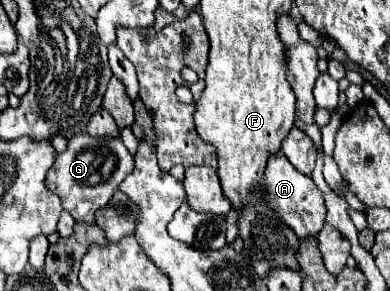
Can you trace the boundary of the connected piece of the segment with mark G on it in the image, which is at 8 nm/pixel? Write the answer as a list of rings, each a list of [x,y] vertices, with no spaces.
[[[78,133],[68,141],[64,153],[56,155],[56,161],[48,173],[48,187],[62,199],[66,211],[72,213],[76,221],[94,223],[96,209],[108,205],[110,197],[130,173],[134,165],[134,157],[124,147],[120,137],[90,137],[88,133]]]

